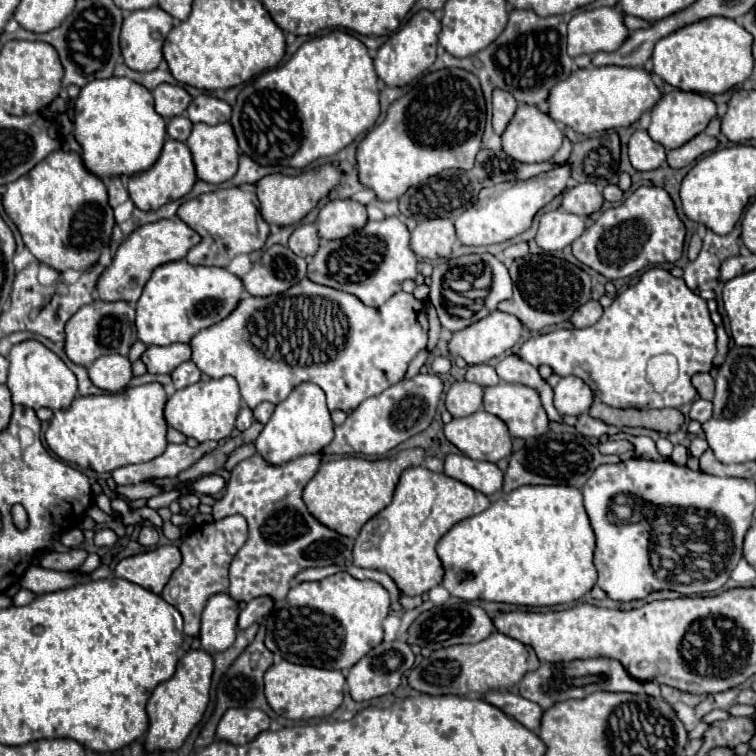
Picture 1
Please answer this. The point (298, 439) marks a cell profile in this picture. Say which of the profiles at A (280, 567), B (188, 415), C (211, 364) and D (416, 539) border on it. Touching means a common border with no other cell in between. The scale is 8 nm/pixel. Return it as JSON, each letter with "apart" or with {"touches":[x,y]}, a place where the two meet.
{"A":{"touches":[286,461]},"B":"apart","C":{"touches":[313,383]},"D":"apart"}

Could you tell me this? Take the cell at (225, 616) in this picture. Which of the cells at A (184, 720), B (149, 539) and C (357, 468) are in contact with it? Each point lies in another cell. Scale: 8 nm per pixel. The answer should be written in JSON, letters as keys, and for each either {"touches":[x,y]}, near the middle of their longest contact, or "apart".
{"A":{"touches":[206,651]},"B":"apart","C":"apart"}

